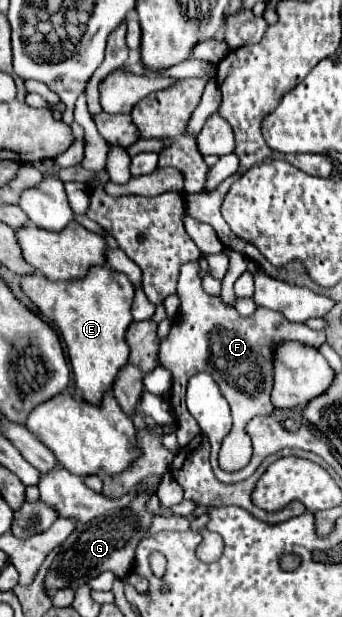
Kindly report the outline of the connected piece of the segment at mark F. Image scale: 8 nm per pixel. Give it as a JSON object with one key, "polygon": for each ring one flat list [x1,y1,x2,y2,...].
{"polygon":[[185,262,181,266,177,280,177,296,181,300,181,312,173,320,169,336,161,340,159,362,173,374,173,390,171,390,173,394,169,402,173,406,173,414,179,426,177,428,179,446,187,446,199,434,197,422,185,406,187,382,191,376,207,372,221,388,221,394,225,396,233,412,235,428,229,432,227,438,235,438,237,454,249,454,249,436,245,432,247,422,255,416,271,416,275,412,275,406,271,404,271,390,273,390,273,358,277,346,287,340,295,340,305,346,319,348,325,342,325,332,311,330,305,324,289,322,283,314,263,306,259,306,255,314,247,318,239,316,235,308,225,306,217,296,205,294,197,262]]}

